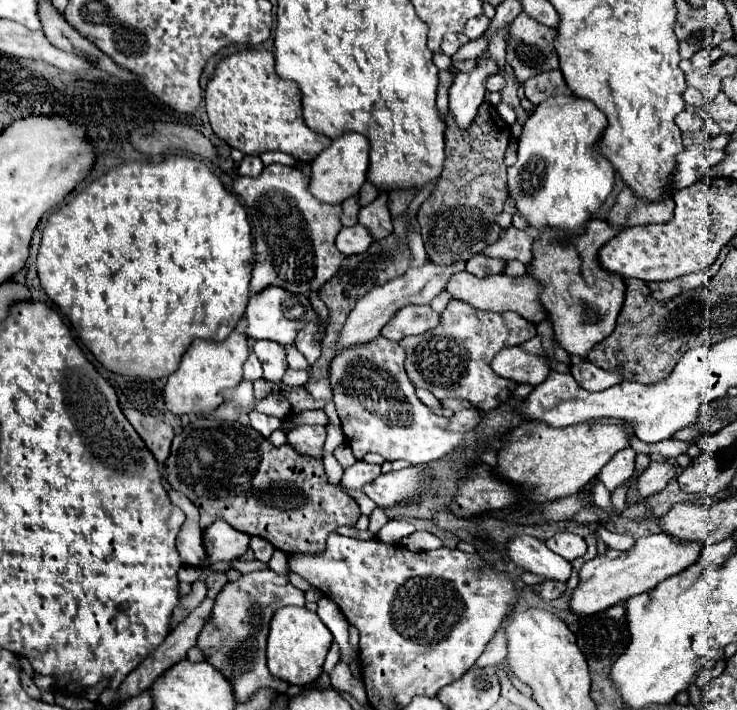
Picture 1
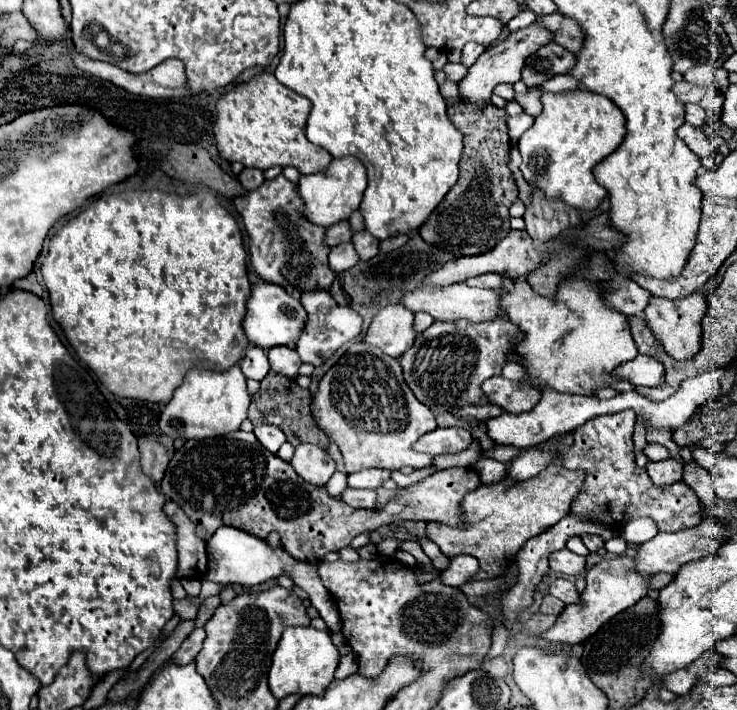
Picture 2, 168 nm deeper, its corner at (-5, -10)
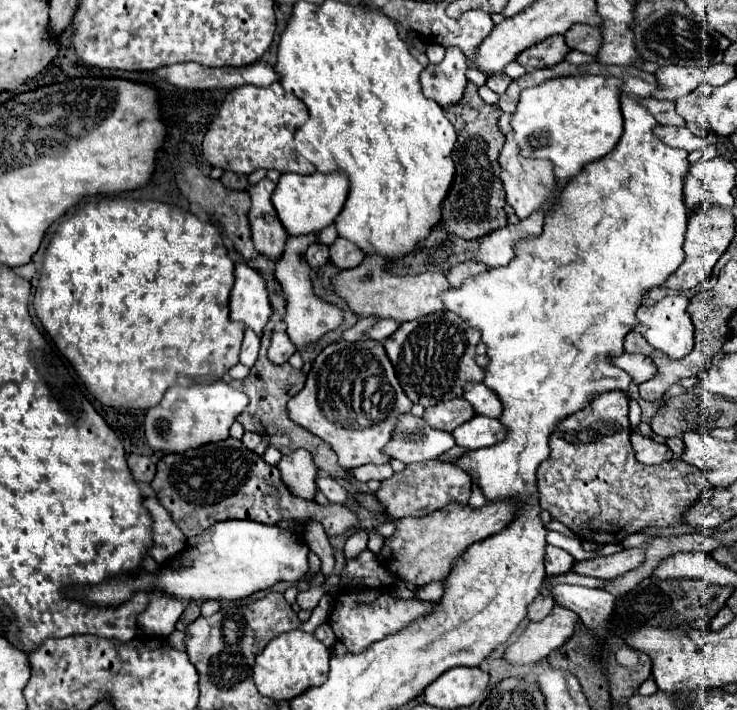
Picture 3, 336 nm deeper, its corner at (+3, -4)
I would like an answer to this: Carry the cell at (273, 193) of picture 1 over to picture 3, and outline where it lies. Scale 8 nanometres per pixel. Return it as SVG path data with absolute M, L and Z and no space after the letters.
M267 177L247 187L251 195L251 209L249 209L251 239L253 245L257 247L257 253L269 257L271 261L281 259L281 253L285 251L285 241L289 239L289 233L281 225L275 207L271 203L271 195L275 187L277 185Z

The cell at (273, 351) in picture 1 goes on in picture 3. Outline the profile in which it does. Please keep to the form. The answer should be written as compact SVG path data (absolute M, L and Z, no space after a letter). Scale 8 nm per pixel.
M273 333L271 345L269 345L269 351L267 351L269 361L281 365L281 363L287 363L287 359L289 359L293 353L295 353L295 345L293 345L291 339L287 337L287 333Z

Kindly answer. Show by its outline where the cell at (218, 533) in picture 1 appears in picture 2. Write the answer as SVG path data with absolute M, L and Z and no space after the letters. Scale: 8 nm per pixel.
M221 527L215 531L215 535L207 541L207 557L209 557L209 565L207 565L207 571L201 577L201 581L213 581L217 585L253 587L253 585L261 585L269 579L277 579L281 575L287 575L293 579L293 583L297 587L301 587L309 593L311 605L315 605L321 619L327 623L329 631L337 633L341 629L335 601L331 599L329 591L323 587L319 573L315 571L315 565L309 565L305 561L297 561L295 557L285 553L285 549L281 549L281 547L271 549L265 539L259 539L251 533L245 533L245 531L235 529L235 527Z

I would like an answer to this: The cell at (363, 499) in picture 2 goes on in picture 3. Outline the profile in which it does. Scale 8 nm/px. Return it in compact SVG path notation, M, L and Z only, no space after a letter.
M321 477L321 479L317 479L317 487L325 493L325 497L331 503L345 503L349 499L347 489L343 489L333 477Z

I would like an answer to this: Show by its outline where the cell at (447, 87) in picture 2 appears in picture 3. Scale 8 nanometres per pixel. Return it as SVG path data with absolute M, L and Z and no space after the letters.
M447 47L441 65L425 67L421 73L423 95L437 101L441 107L451 105L461 99L467 85L467 59L457 47Z

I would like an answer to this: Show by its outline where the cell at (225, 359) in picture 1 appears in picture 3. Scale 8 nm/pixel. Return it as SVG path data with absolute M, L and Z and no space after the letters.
M223 379L213 383L193 383L189 387L169 387L159 405L147 411L145 437L153 449L181 453L191 447L199 447L211 441L229 437L229 427L235 417L247 407L249 399Z

